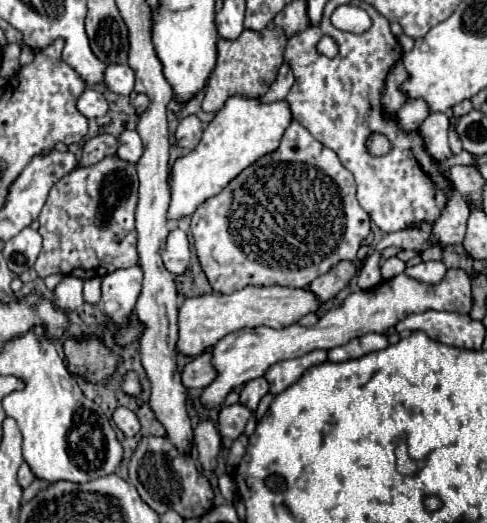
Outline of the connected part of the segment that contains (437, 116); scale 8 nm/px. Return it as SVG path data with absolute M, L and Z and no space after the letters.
M443 112L429 114L425 122L419 126L419 132L423 134L423 140L425 140L425 148L439 162L453 156L451 148L447 146L447 128L449 128L449 120L447 120L447 114Z

